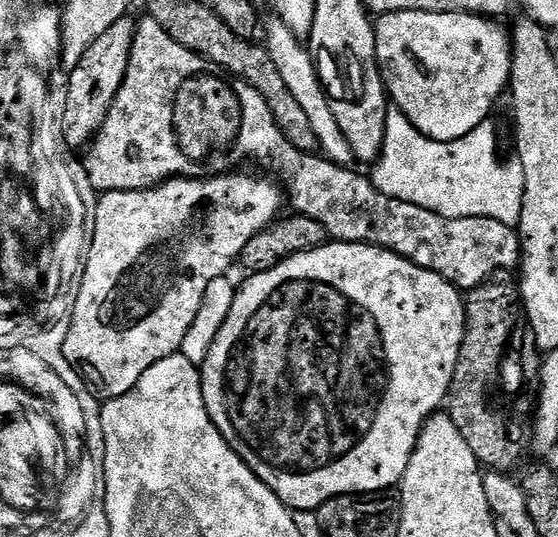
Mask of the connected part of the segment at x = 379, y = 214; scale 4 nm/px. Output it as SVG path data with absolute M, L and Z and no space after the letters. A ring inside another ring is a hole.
M144 17L137 22L126 77L102 129L87 150L88 159L83 160L90 185L97 193L146 191L170 179L226 175L235 172L239 163L257 159L265 167L263 170L273 171L268 173L286 188L291 210L321 223L335 242L385 247L420 267L431 267L434 273L459 287L461 292L475 291L477 287L485 286L496 270L508 271L512 266L513 270L521 262L520 237L515 226L490 217L451 219L430 213L430 209L382 193L367 174L355 175L348 171L352 169L327 157L299 151L284 138L262 93L245 79L240 79L240 85L234 87L238 97L232 97L232 101L226 103L216 101L210 105L210 111L204 109L204 123L198 123L204 131L198 133L198 141L188 139L188 145L184 147L186 155L178 155L176 151L176 159L170 159L170 145L164 145L164 111L170 107L168 101L170 97L174 99L180 79L200 69L203 59L198 53L178 45L158 21ZM158 125L162 127L160 133ZM154 137L158 137L158 141Z

